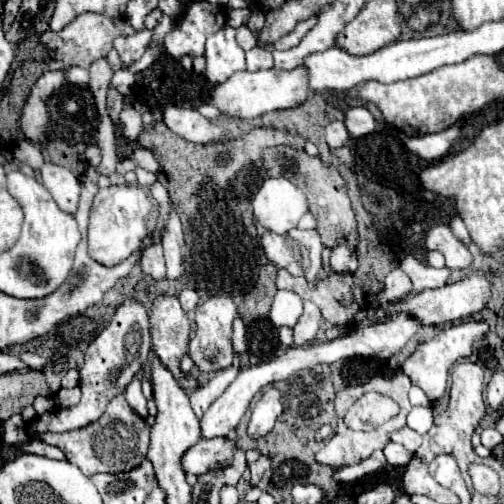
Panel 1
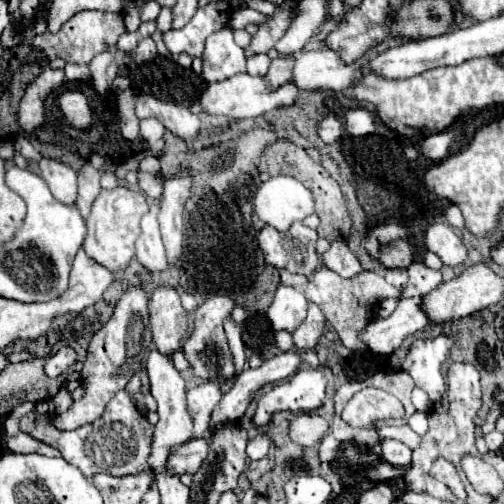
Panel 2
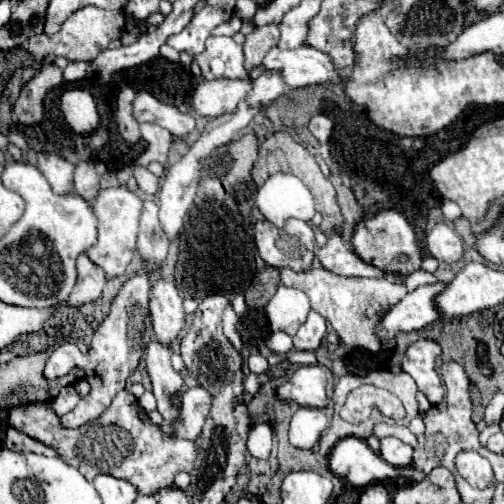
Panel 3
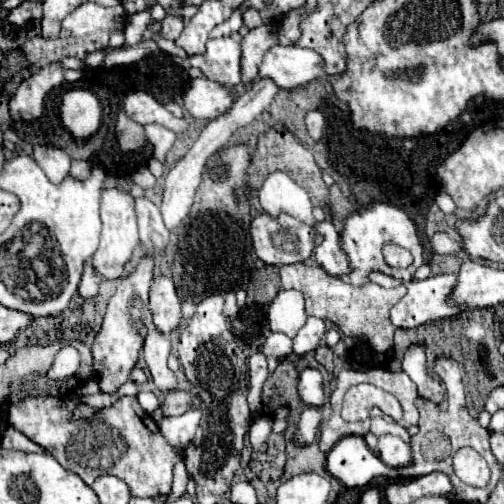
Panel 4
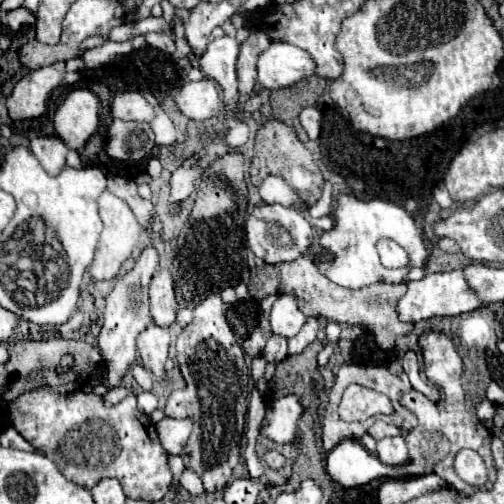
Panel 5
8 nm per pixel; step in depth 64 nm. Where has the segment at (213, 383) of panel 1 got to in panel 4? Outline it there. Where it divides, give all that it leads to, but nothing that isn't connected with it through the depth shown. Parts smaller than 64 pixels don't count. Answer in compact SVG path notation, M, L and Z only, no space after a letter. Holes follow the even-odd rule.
M232 290L226 292L226 294L224 294L224 300L226 300L226 304L224 304L224 314L226 314L226 318L234 318L234 316L238 314L238 304L236 304L234 292L232 292ZM194 400L192 408L186 414L176 418L162 418L158 422L158 428L162 436L168 440L168 444L172 444L172 448L182 450L192 440L198 424L200 424L200 404L198 400Z

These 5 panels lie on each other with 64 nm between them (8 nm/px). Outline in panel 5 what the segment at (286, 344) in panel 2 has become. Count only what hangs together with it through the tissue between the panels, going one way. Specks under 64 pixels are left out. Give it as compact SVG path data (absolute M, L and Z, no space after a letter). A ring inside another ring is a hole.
M272 336L264 348L264 354L267 363L278 364L288 356L288 348L286 348L286 338L282 336Z

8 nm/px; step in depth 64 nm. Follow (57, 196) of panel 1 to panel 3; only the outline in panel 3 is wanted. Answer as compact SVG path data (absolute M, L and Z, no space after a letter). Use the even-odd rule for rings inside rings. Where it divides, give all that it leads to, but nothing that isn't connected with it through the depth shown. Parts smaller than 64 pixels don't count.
M38 152L38 168L46 176L46 180L50 182L50 186L56 194L64 194L74 188L74 182L72 182L74 164L68 162L66 158L62 158L60 154Z

